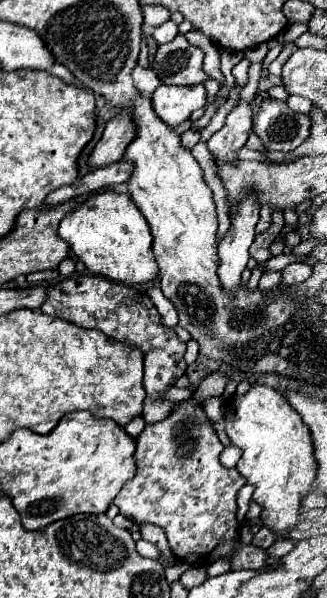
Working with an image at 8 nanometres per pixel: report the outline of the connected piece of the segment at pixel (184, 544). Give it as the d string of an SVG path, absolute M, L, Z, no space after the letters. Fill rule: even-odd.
M194 398L184 400L176 404L174 412L164 418L162 422L154 426L146 426L144 432L136 440L136 474L132 480L128 480L120 494L116 496L114 504L120 508L120 514L126 518L134 518L136 522L152 522L164 528L170 548L174 556L182 562L194 564L194 566L206 566L212 564L228 554L232 554L232 570L260 570L266 566L268 554L262 548L254 546L240 546L238 536L238 522L236 522L236 494L246 484L244 478L236 468L224 468L218 460L224 446L220 444L212 424L208 422L204 410L196 404Z

